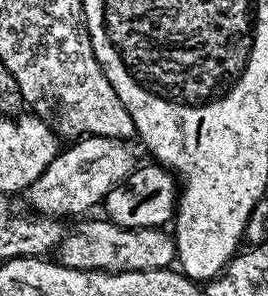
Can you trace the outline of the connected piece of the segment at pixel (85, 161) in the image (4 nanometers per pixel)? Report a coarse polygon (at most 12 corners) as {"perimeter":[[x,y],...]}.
{"perimeter":[[84,136],[25,190],[36,214],[68,219],[136,168],[126,140]]}

